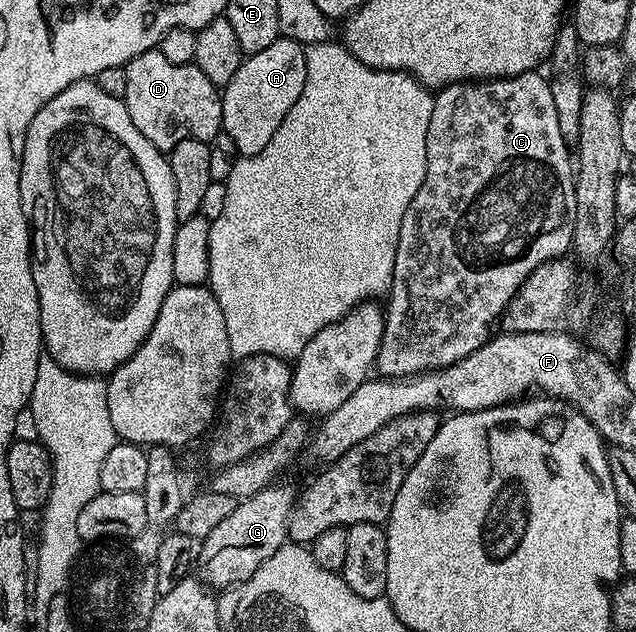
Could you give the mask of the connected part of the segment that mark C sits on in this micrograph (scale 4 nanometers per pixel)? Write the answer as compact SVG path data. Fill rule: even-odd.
M531 71L520 73L517 76L498 77L496 79L473 80L471 82L449 84L446 88L441 88L434 96L434 110L430 114L430 130L426 134L426 178L422 178L422 186L418 186L418 194L414 194L414 198L410 202L410 206L406 210L406 214L402 214L402 230L398 230L398 250L394 254L394 274L392 275L392 286L386 293L386 311L384 314L384 329L382 330L382 342L378 346L378 354L376 355L375 371L384 378L403 378L405 376L416 376L419 372L437 372L440 368L450 366L454 362L458 362L462 358L466 358L470 354L474 354L474 350L478 350L493 335L492 323L499 321L504 314L504 308L514 298L514 294L520 291L524 285L524 280L531 272L540 264L545 264L548 260L559 260L565 255L564 251L572 248L572 227L574 226L574 218L576 217L576 181L574 179L574 160L570 155L569 143L565 142L561 131L558 128L557 107L554 106L553 95L550 92L549 81L543 76L540 77L539 71ZM552 204L556 204L558 212L556 216L556 240L540 240L544 236L544 231L552 224Z

